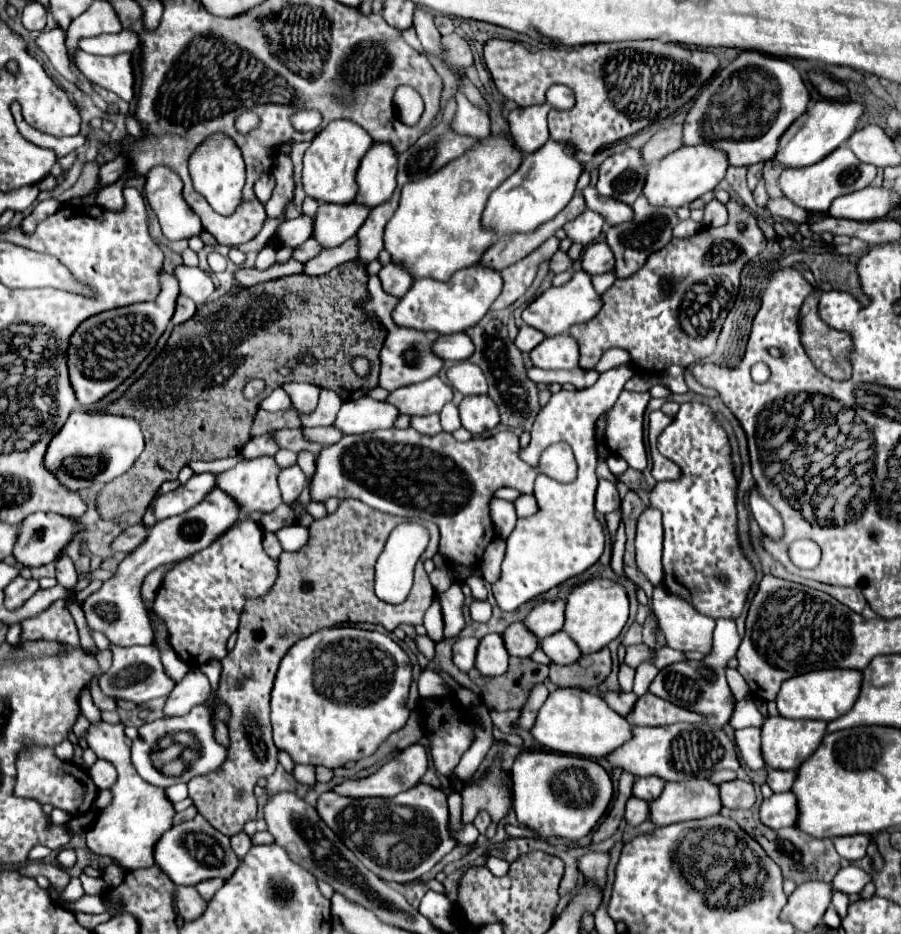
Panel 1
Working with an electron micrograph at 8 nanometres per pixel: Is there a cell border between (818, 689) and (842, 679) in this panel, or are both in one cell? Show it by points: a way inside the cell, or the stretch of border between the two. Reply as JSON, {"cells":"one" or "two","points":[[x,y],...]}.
{"cells":"one","points":[[818,686]]}

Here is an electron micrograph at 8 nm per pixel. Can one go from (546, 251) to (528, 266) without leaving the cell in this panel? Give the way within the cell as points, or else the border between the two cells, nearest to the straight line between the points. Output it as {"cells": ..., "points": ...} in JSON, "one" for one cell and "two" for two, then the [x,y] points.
{"cells":"one","points":[[537,257]]}

